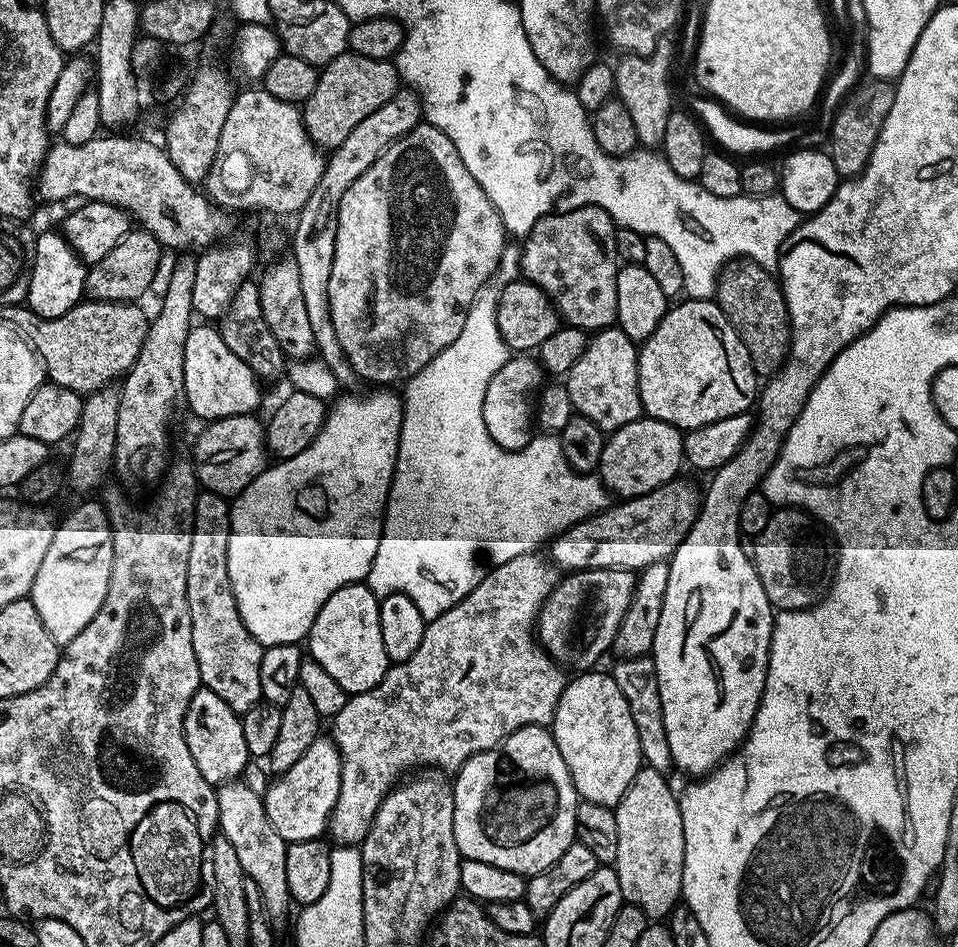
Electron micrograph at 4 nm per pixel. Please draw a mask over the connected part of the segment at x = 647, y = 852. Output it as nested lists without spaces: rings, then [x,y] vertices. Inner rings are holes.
[[[642,766],[614,809],[618,818],[618,858],[614,865],[618,886],[622,886],[625,901],[638,906],[652,922],[671,916],[673,908],[681,903],[684,891],[682,810],[668,778],[665,773]]]

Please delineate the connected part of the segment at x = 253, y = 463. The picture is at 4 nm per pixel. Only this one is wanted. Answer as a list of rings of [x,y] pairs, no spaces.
[[[256,414],[227,416],[203,425],[204,429],[196,440],[196,460],[194,459],[194,471],[203,491],[235,498],[269,467],[266,424],[258,417]]]

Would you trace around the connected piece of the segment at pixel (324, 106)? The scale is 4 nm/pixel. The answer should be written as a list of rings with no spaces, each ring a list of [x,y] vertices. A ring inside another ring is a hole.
[[[351,50],[323,65],[319,74],[318,86],[314,86],[314,94],[310,94],[310,98],[303,104],[302,115],[308,137],[321,150],[342,146],[350,130],[354,130],[354,126],[358,126],[366,114],[374,114],[378,106],[390,102],[402,84],[397,65],[392,60],[366,58]]]

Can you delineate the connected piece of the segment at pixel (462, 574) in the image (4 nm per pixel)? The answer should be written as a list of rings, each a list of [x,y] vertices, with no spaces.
[[[512,246],[505,247],[495,274],[482,286],[482,290],[478,290],[478,294],[466,314],[466,323],[462,325],[462,334],[458,334],[458,338],[454,338],[454,342],[450,342],[450,346],[446,346],[446,350],[438,353],[417,376],[413,376],[411,380],[407,381],[405,388],[408,389],[402,392],[404,417],[400,427],[396,468],[392,471],[392,489],[388,491],[388,507],[384,510],[384,531],[378,542],[378,554],[374,554],[374,562],[368,571],[366,583],[368,589],[378,598],[389,596],[395,592],[406,594],[414,602],[414,606],[418,606],[418,610],[422,610],[422,618],[425,622],[437,620],[442,614],[446,614],[446,610],[450,610],[458,602],[462,602],[462,598],[466,598],[466,594],[470,594],[470,590],[474,590],[474,586],[478,586],[478,582],[482,582],[484,575],[493,566],[502,562],[510,562],[510,558],[518,558],[527,552],[536,552],[543,540],[545,542],[551,541],[567,528],[573,528],[578,522],[604,511],[610,504],[610,493],[600,481],[599,475],[575,472],[566,462],[566,458],[562,454],[562,446],[555,435],[533,435],[532,441],[521,452],[508,452],[502,446],[498,446],[498,442],[494,442],[494,438],[490,438],[490,434],[486,430],[486,422],[482,418],[482,402],[486,394],[486,386],[490,382],[490,378],[494,374],[498,374],[498,370],[502,370],[504,363],[510,359],[510,349],[498,334],[498,322],[496,321],[498,298],[500,291],[506,285],[521,279],[521,276],[520,248],[516,246],[514,248]]]

